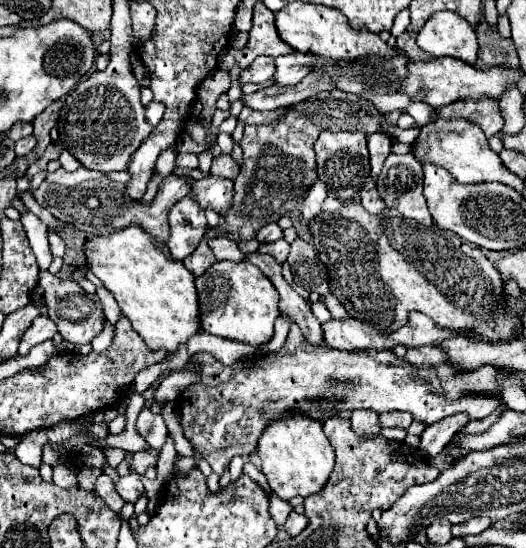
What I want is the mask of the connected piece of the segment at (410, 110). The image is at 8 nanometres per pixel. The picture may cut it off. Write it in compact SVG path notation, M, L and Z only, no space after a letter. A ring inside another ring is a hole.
M410 103L410 105L408 105L408 107L404 107L402 111L404 111L404 113L408 113L408 115L412 115L412 117L416 119L416 123L418 123L418 125L426 125L426 123L430 123L432 119L436 119L434 107L426 105L426 103Z

